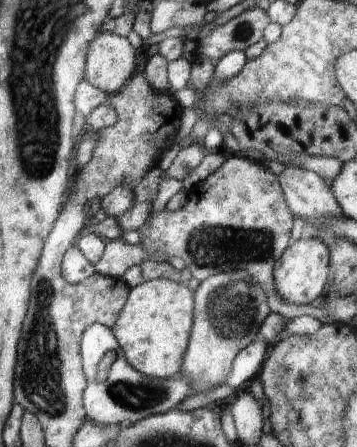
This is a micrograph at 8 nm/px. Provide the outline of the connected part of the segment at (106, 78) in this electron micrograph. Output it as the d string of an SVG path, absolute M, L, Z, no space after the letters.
M99 32L90 42L85 77L94 87L108 95L118 93L136 67L136 50L128 38Z

